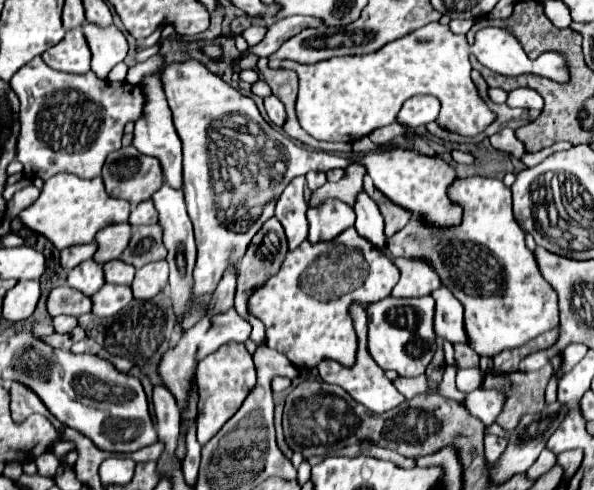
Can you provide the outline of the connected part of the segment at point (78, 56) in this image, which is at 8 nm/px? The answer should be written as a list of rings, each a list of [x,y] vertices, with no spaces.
[[[77,28],[77,32],[67,32],[65,38],[57,46],[43,52],[43,60],[47,66],[61,70],[61,72],[87,74],[91,52],[89,52],[83,30]]]

